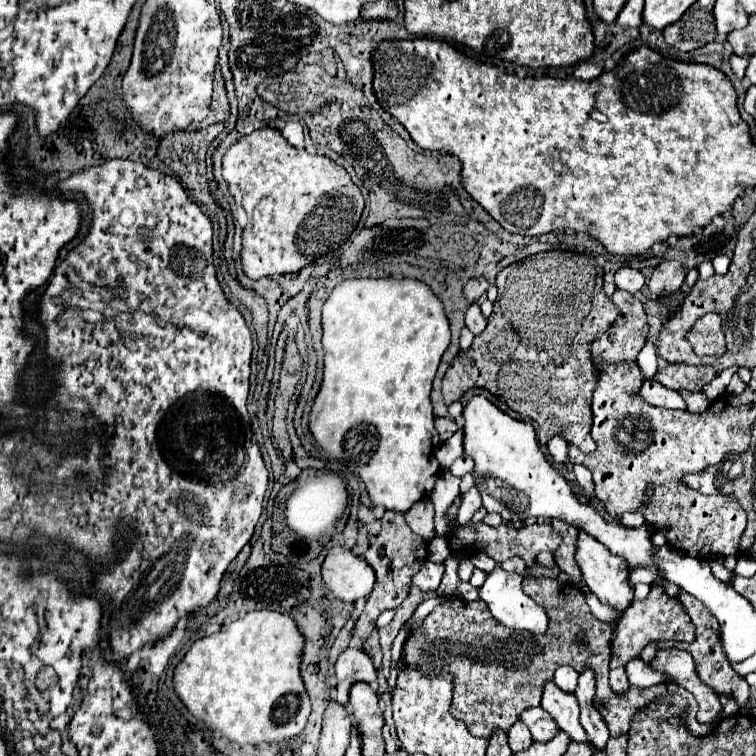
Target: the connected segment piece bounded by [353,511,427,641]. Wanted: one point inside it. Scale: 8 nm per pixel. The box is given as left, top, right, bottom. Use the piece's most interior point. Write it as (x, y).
(394, 556)

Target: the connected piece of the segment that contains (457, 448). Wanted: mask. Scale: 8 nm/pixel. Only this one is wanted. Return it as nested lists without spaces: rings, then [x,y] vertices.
[[[457,421],[457,425],[459,425],[457,433],[455,433],[453,437],[449,437],[449,439],[441,445],[441,449],[437,451],[437,461],[441,463],[441,467],[443,467],[445,471],[451,467],[451,463],[453,463],[455,459],[459,459],[459,457],[463,455],[463,427],[461,427],[461,421]]]

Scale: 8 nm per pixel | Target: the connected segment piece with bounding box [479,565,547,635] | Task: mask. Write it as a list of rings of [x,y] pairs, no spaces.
[[[499,565],[493,569],[493,573],[489,573],[487,581],[481,585],[479,589],[479,597],[487,603],[489,611],[493,613],[493,617],[503,623],[505,627],[511,629],[521,629],[521,631],[529,631],[533,635],[543,635],[547,631],[547,614],[541,605],[537,605],[521,587],[523,577],[517,573],[507,573],[505,569],[501,569]]]

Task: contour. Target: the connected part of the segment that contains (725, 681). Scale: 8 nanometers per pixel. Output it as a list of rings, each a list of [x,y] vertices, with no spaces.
[[[681,593],[677,599],[679,599],[679,601],[683,603],[683,607],[687,609],[687,613],[689,613],[689,617],[691,617],[691,621],[693,621],[693,625],[695,625],[695,629],[697,629],[697,639],[695,639],[693,643],[679,643],[679,641],[655,641],[655,643],[649,643],[649,645],[643,649],[643,653],[641,653],[643,663],[649,665],[649,661],[655,659],[655,655],[657,655],[659,649],[665,649],[665,647],[679,647],[679,649],[691,653],[691,657],[693,657],[693,661],[695,661],[697,675],[699,675],[699,679],[701,679],[705,685],[709,685],[709,687],[711,687],[715,693],[719,693],[719,695],[733,697],[733,699],[739,703],[741,709],[747,709],[747,707],[749,707],[749,685],[747,685],[747,681],[745,681],[743,677],[739,677],[739,675],[731,669],[731,665],[729,665],[729,661],[727,661],[727,655],[723,653],[723,645],[719,645],[719,623],[715,621],[715,617],[711,617],[711,613],[707,611],[707,607],[705,607],[699,599],[695,599],[693,595]]]

